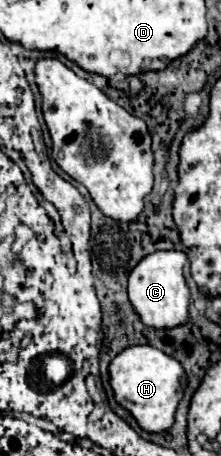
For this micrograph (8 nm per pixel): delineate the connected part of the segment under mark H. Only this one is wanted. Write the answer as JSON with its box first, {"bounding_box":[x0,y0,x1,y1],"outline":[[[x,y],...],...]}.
{"bounding_box":[108,345,184,433],"outline":[[[134,345],[120,351],[108,365],[110,387],[114,391],[114,401],[124,407],[136,423],[148,433],[160,433],[172,427],[174,411],[184,391],[184,371],[180,363],[160,349],[150,345]]]}

